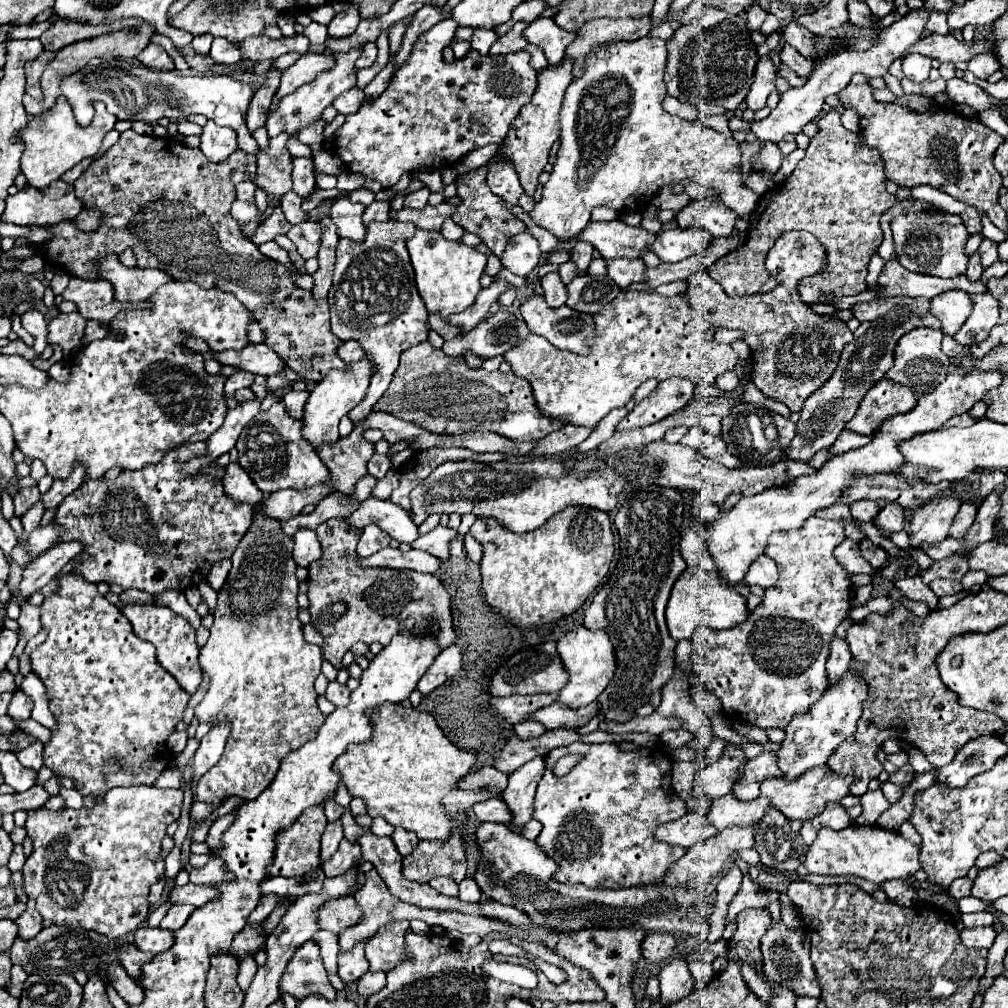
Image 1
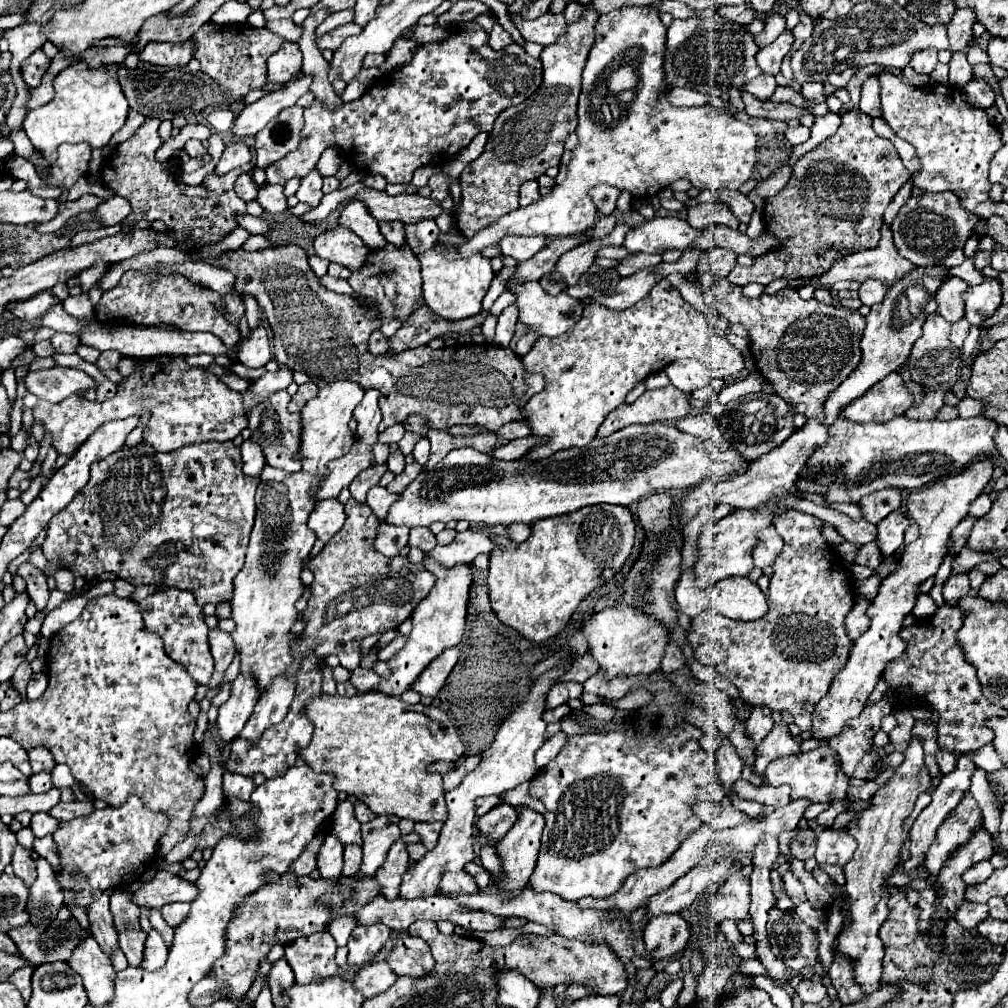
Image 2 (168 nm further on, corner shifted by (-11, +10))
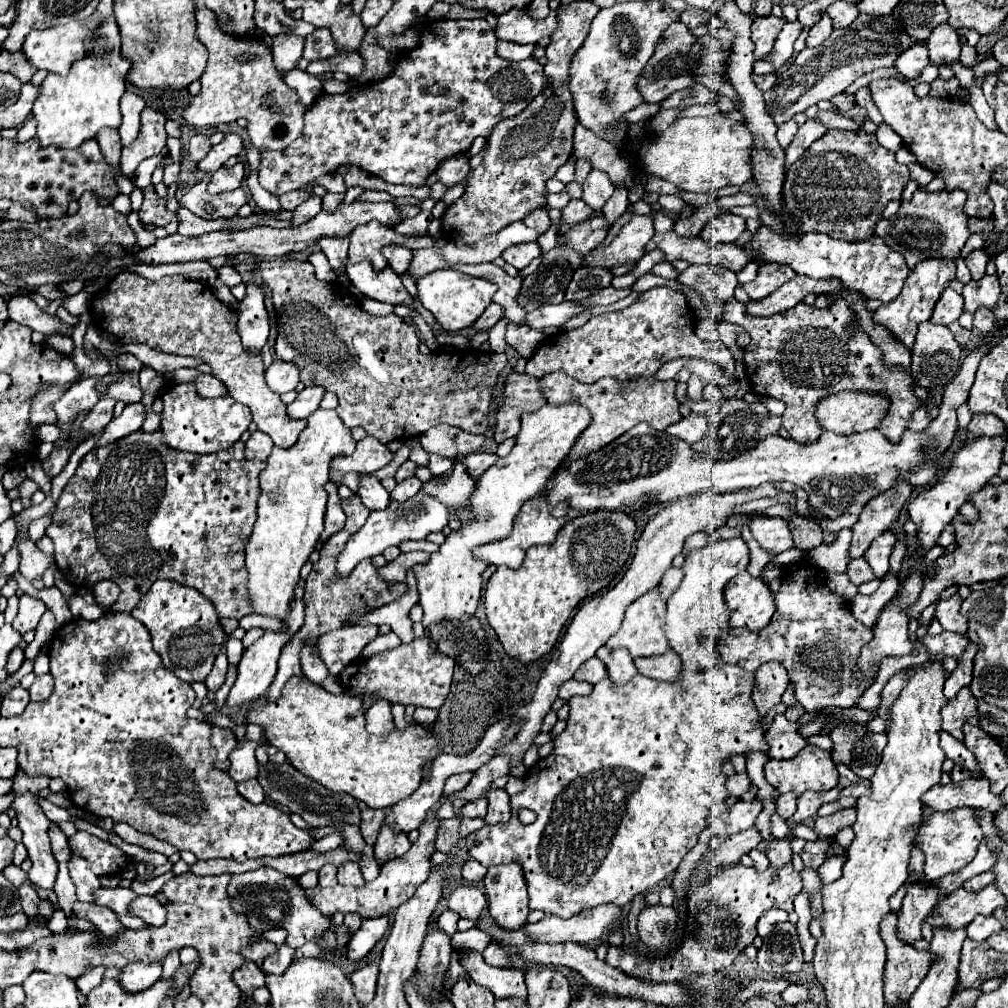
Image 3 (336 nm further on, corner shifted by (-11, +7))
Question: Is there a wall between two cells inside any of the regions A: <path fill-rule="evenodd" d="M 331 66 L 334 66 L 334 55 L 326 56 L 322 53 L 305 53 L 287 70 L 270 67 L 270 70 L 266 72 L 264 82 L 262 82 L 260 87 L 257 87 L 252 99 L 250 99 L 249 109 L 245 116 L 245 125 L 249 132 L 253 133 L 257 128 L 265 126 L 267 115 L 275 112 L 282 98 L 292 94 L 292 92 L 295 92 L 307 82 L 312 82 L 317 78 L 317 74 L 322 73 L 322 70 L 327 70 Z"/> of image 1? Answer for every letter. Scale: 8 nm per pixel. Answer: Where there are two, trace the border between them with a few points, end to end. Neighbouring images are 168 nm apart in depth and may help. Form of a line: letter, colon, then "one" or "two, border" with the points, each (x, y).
A: two, border (283, 70), (278, 87), (271, 99), (268, 113)

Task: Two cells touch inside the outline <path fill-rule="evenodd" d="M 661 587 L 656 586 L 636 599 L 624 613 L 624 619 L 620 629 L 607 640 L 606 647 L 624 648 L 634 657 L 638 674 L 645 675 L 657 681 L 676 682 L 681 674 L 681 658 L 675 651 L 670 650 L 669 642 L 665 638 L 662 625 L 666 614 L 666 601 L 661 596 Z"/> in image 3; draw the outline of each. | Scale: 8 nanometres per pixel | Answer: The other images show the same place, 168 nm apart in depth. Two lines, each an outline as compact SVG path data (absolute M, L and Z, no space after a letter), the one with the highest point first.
M653 587L631 603L624 613L620 629L609 637L606 647L610 647L610 650L624 648L634 658L664 655L667 650L670 650L669 642L662 630L666 614L666 601L661 599L661 592L661 587Z
M667 650L664 655L634 658L638 674L657 681L676 682L681 674L681 658L675 651Z

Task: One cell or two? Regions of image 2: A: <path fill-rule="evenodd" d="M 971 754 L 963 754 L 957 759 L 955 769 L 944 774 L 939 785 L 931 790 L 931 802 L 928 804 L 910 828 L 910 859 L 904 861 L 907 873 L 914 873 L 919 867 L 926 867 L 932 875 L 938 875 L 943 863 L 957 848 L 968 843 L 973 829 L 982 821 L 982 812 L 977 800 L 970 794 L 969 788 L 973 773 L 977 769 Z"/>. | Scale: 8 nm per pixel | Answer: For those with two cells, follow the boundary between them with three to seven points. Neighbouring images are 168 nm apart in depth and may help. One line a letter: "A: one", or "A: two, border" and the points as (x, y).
A: two, border (968, 791), (936, 829), (936, 834), (922, 857), (924, 866)

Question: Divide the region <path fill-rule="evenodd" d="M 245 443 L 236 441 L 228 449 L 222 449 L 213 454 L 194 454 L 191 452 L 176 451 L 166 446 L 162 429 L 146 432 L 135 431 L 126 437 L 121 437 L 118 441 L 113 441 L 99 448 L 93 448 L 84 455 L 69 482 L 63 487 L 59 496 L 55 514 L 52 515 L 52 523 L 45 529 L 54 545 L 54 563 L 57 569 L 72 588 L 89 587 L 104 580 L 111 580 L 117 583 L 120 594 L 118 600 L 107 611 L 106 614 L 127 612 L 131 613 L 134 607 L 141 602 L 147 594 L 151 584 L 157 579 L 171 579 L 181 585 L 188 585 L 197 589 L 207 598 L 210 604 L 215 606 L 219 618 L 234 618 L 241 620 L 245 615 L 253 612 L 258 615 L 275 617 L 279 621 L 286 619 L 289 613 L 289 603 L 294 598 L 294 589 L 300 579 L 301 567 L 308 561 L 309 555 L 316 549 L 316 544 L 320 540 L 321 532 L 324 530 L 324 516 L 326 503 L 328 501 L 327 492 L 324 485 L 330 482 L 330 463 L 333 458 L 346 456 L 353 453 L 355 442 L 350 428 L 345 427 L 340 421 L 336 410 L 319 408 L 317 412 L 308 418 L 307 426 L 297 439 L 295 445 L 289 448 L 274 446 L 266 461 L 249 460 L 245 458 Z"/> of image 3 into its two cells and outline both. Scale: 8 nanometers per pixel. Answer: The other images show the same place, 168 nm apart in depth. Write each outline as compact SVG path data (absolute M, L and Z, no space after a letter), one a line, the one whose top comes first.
M319 408L317 412L313 412L313 414L308 418L307 426L305 429L303 429L303 431L301 431L295 445L292 445L292 447L289 448L274 446L273 450L271 450L269 458L266 459L266 469L264 469L259 476L261 495L258 499L258 509L256 513L257 518L251 536L246 542L245 548L246 570L248 571L248 584L246 584L247 598L250 599L250 604L254 607L254 613L268 617L275 617L279 621L286 619L286 615L289 613L289 603L292 602L292 598L294 598L293 591L300 579L299 571L301 571L301 567L305 565L305 562L308 561L310 557L309 555L316 550L315 546L320 540L321 532L324 530L324 516L326 511L326 503L328 501L328 496L327 492L325 492L324 485L330 482L330 463L333 458L350 455L350 453L353 453L354 448L355 442L353 440L350 428L345 427L344 423L340 421L340 418L338 415L336 415L336 410Z
M162 429L146 432L143 430L135 431L126 437L121 437L118 441L113 441L99 448L93 448L84 455L69 482L63 487L59 496L55 514L52 515L52 523L45 529L54 545L54 563L57 569L72 588L89 587L104 580L111 580L117 583L120 594L118 600L107 611L106 614L127 612L131 613L134 607L141 602L147 594L151 584L157 579L171 579L181 585L188 585L197 589L207 598L210 604L215 606L219 618L234 618L241 620L245 615L254 612L254 607L247 598L248 571L246 570L246 542L250 538L255 521L257 518L258 499L261 495L259 476L266 469L266 461L249 460L245 458L245 443L236 441L228 449L222 449L213 454L194 454L191 452L176 451L166 446L163 438Z

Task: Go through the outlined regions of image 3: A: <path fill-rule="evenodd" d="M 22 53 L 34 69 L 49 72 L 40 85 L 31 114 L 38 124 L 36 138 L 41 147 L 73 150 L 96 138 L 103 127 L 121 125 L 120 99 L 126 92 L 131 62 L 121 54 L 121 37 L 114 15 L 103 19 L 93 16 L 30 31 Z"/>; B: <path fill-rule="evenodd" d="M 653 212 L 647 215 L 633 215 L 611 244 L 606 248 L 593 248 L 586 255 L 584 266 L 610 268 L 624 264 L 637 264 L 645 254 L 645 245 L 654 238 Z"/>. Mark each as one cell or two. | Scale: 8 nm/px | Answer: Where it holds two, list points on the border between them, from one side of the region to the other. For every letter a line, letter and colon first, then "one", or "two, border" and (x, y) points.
A: two, border (101, 19), (84, 41), (85, 53), (70, 66), (68, 72), (65, 75), (49, 74)
B: one

